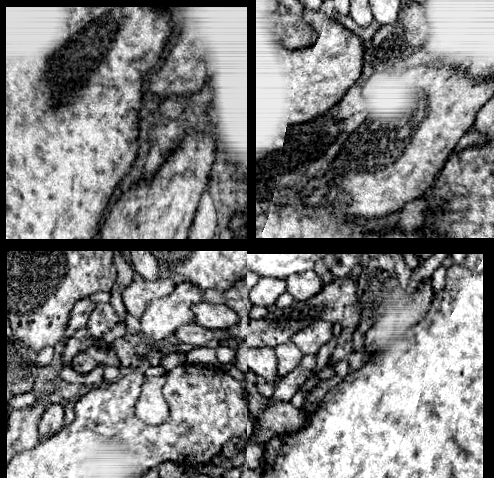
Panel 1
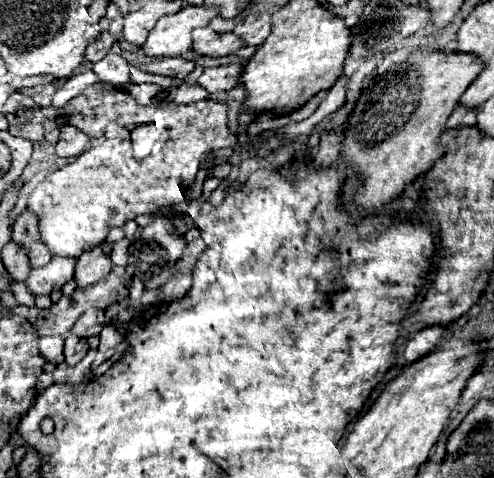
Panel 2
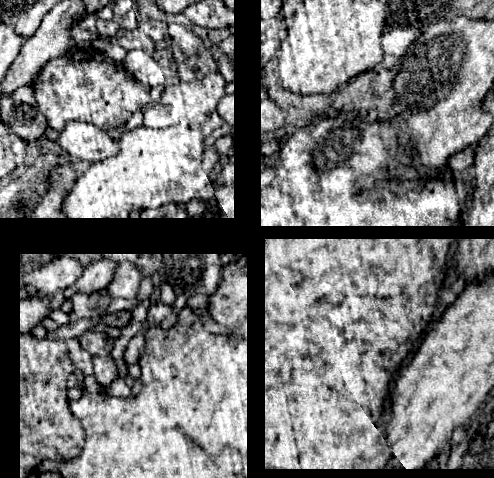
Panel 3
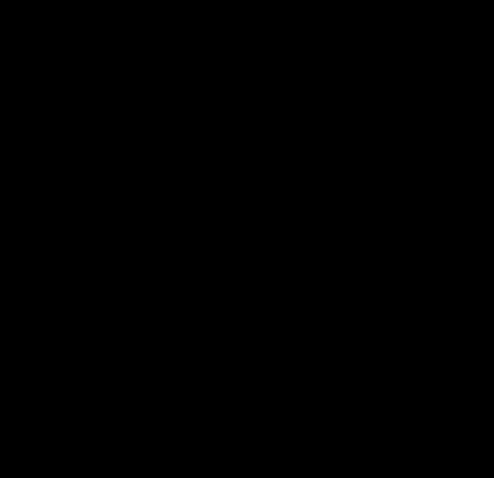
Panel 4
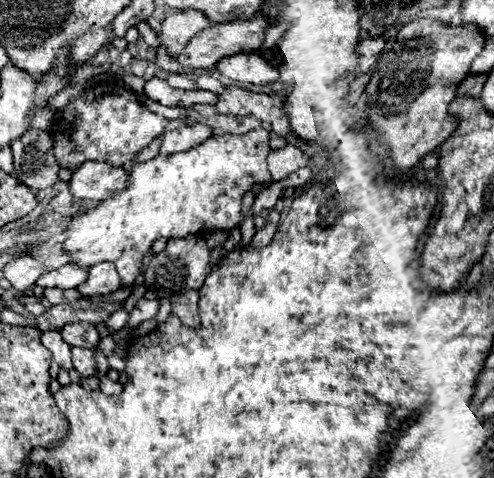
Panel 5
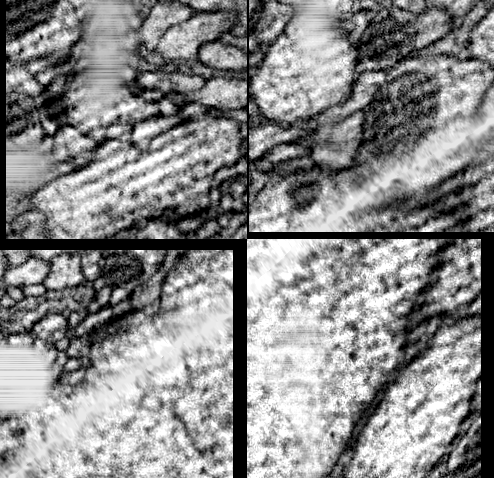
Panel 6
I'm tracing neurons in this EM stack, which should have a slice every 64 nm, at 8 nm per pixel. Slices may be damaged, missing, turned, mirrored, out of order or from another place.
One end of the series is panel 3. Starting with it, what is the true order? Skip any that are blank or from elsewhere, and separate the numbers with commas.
3, 5, 6, 2, 1

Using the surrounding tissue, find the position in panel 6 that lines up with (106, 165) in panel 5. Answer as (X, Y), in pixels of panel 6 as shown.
(88, 137)

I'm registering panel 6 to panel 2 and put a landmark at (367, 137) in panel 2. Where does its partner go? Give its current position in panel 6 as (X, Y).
(374, 158)

